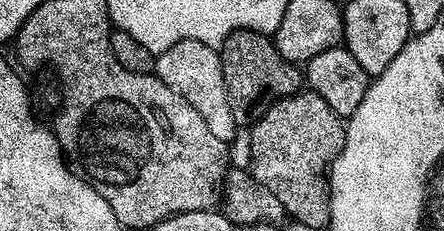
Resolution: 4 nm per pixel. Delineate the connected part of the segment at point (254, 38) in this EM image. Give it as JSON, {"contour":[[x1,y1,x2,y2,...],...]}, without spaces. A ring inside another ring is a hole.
{"contour":[[234,31,218,48,221,73,225,73,225,89,233,121,237,125,247,125,257,113,290,95,297,95,305,87,305,75,296,64,285,61,277,53,277,45,270,35,256,31]]}

